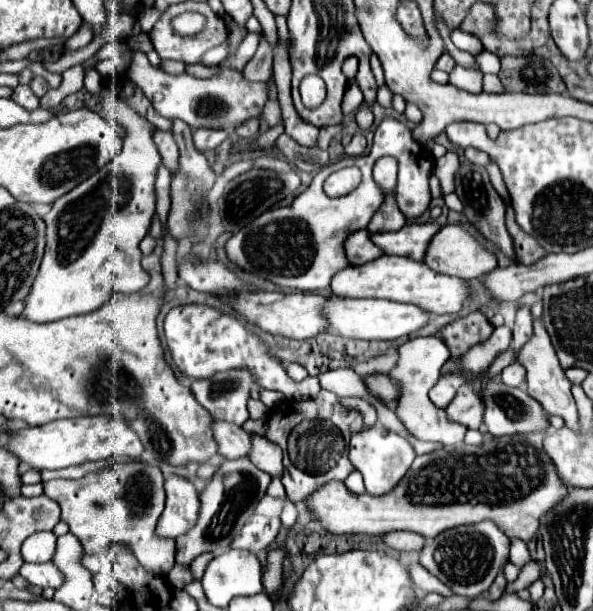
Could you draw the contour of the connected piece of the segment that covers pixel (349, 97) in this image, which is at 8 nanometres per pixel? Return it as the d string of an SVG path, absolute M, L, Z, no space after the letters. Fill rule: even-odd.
M349 81L347 85L347 91L345 91L345 97L343 97L343 113L349 115L349 113L355 113L363 103L363 93L359 93L359 87L355 81Z

